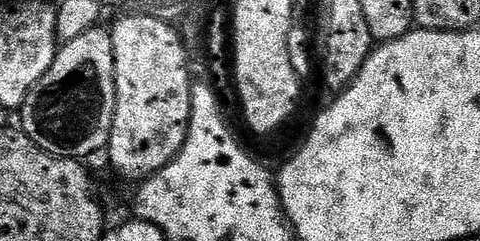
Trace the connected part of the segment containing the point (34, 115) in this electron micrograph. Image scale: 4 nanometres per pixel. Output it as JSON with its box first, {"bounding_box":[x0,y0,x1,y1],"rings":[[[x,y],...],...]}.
{"bounding_box":[18,28,116,160],"rings":[[[97,28],[90,32],[82,32],[75,40],[63,43],[56,51],[54,64],[38,80],[38,84],[26,96],[23,106],[18,111],[22,132],[38,148],[56,158],[74,158],[88,160],[91,154],[96,154],[107,147],[112,135],[114,112],[116,111],[116,77],[114,76],[114,44],[112,35],[107,29]]]}

